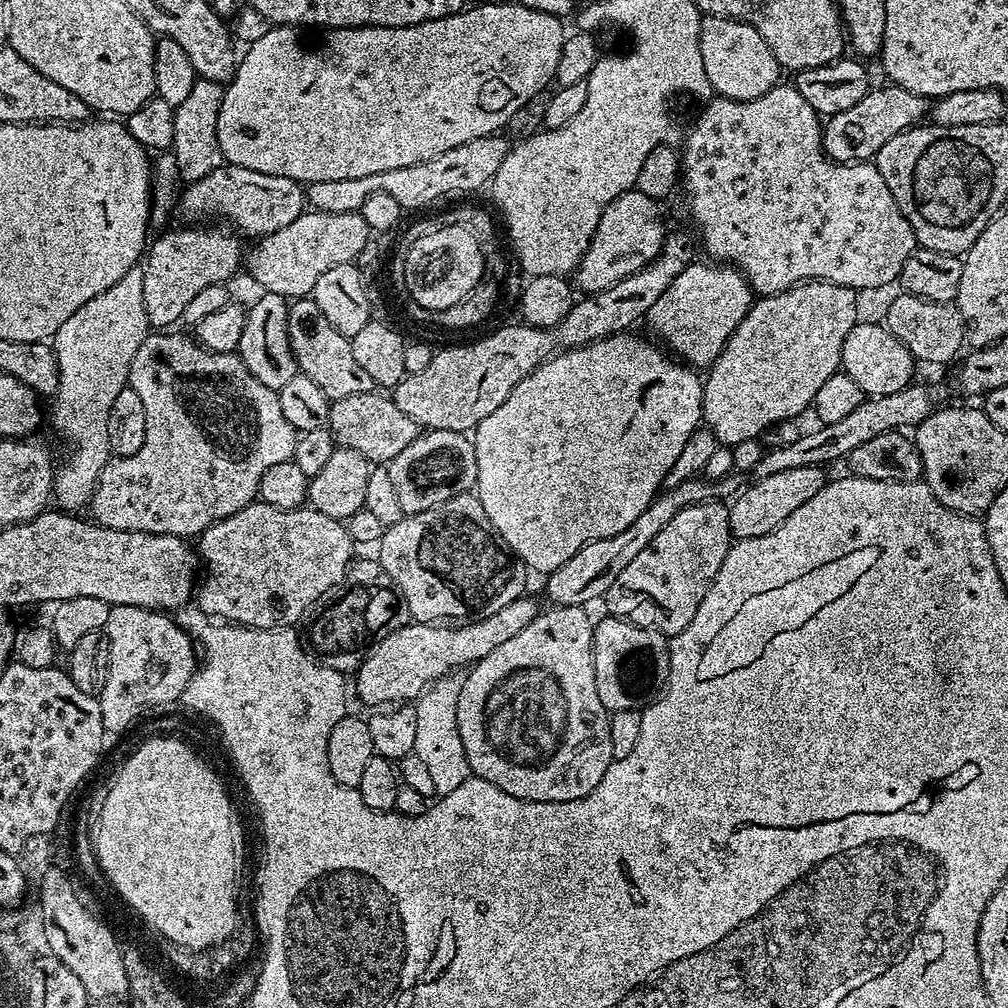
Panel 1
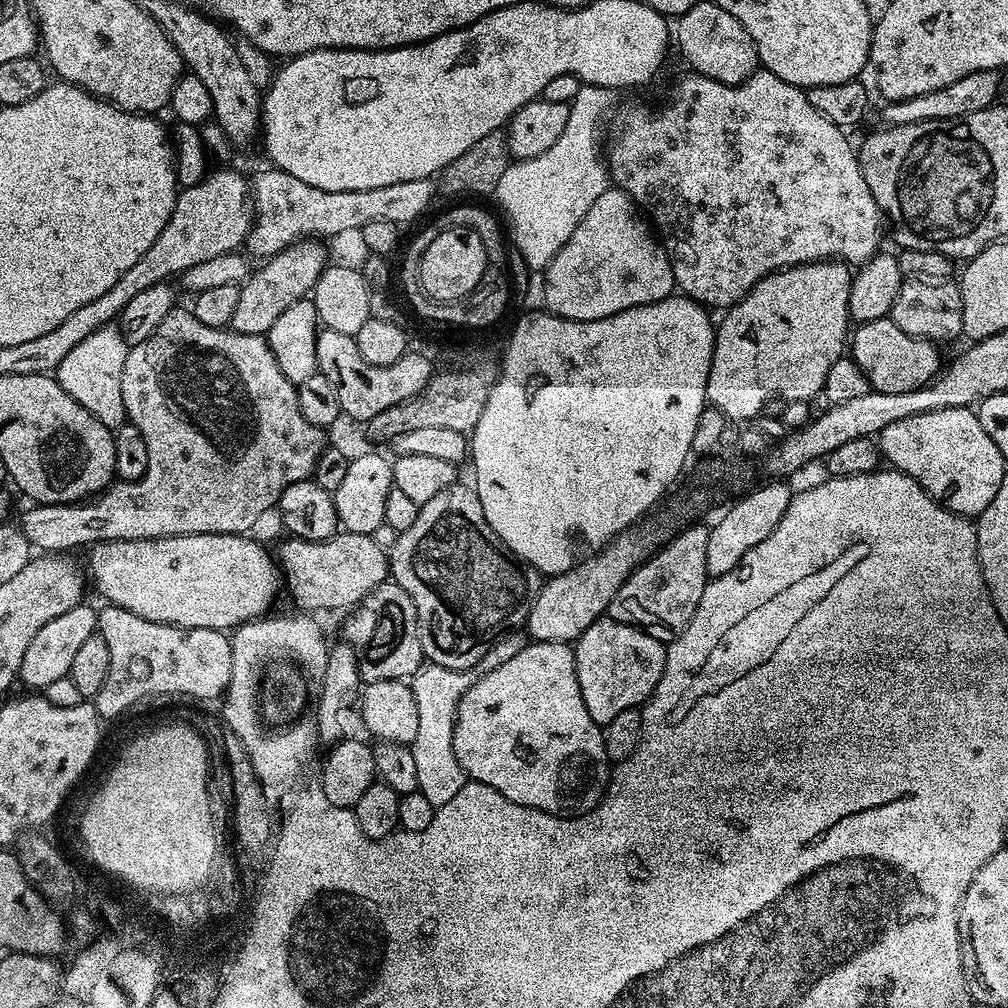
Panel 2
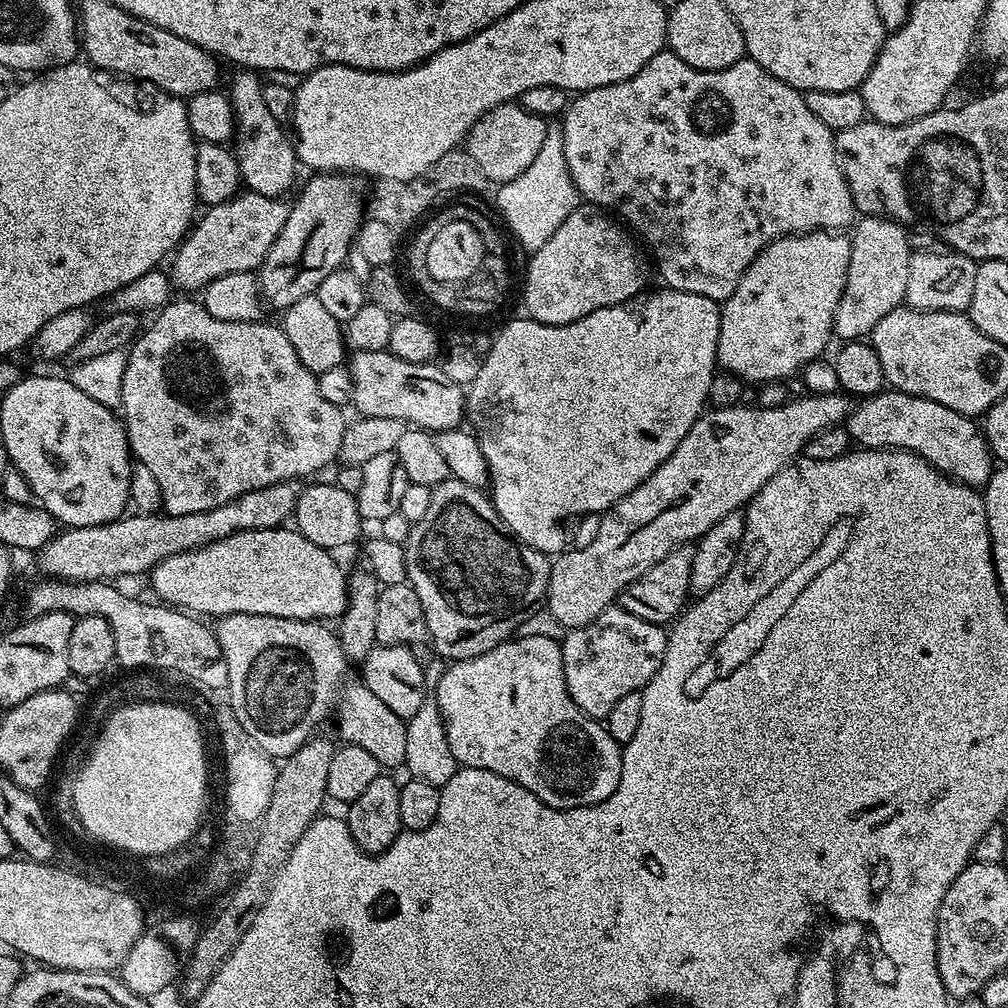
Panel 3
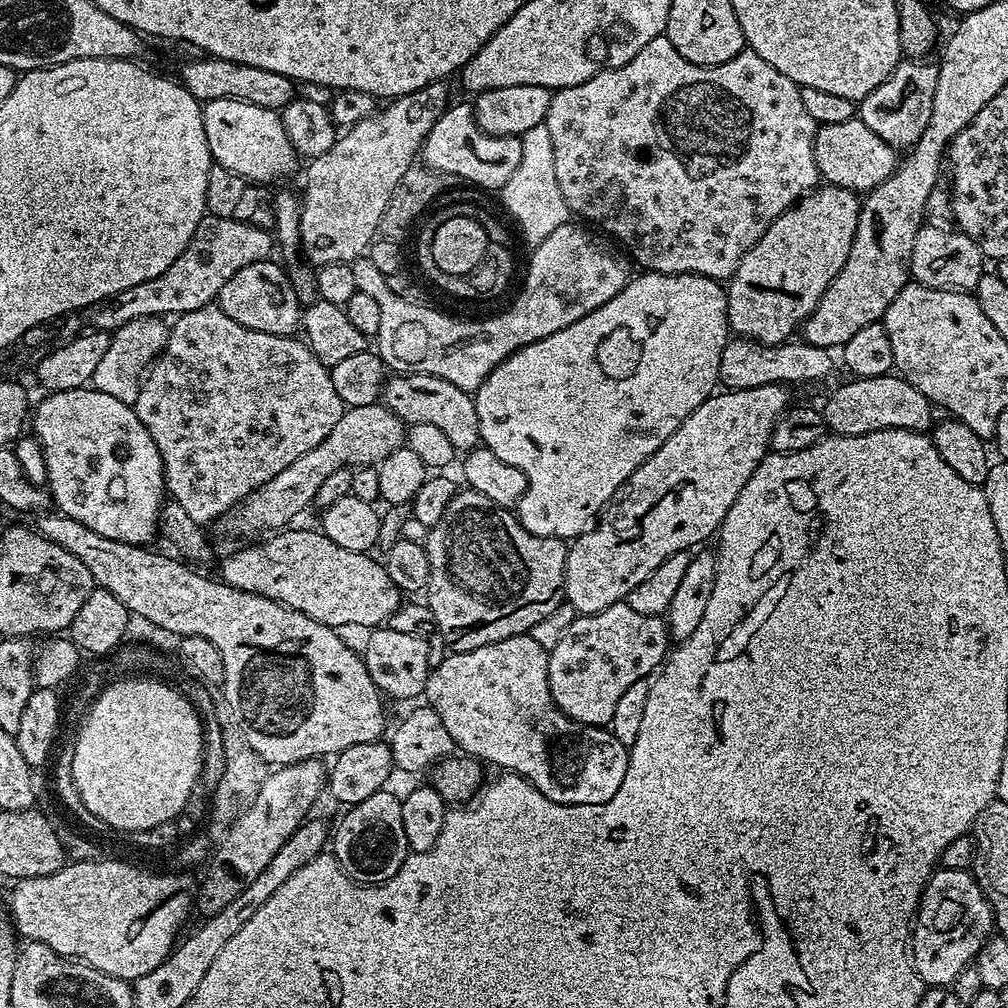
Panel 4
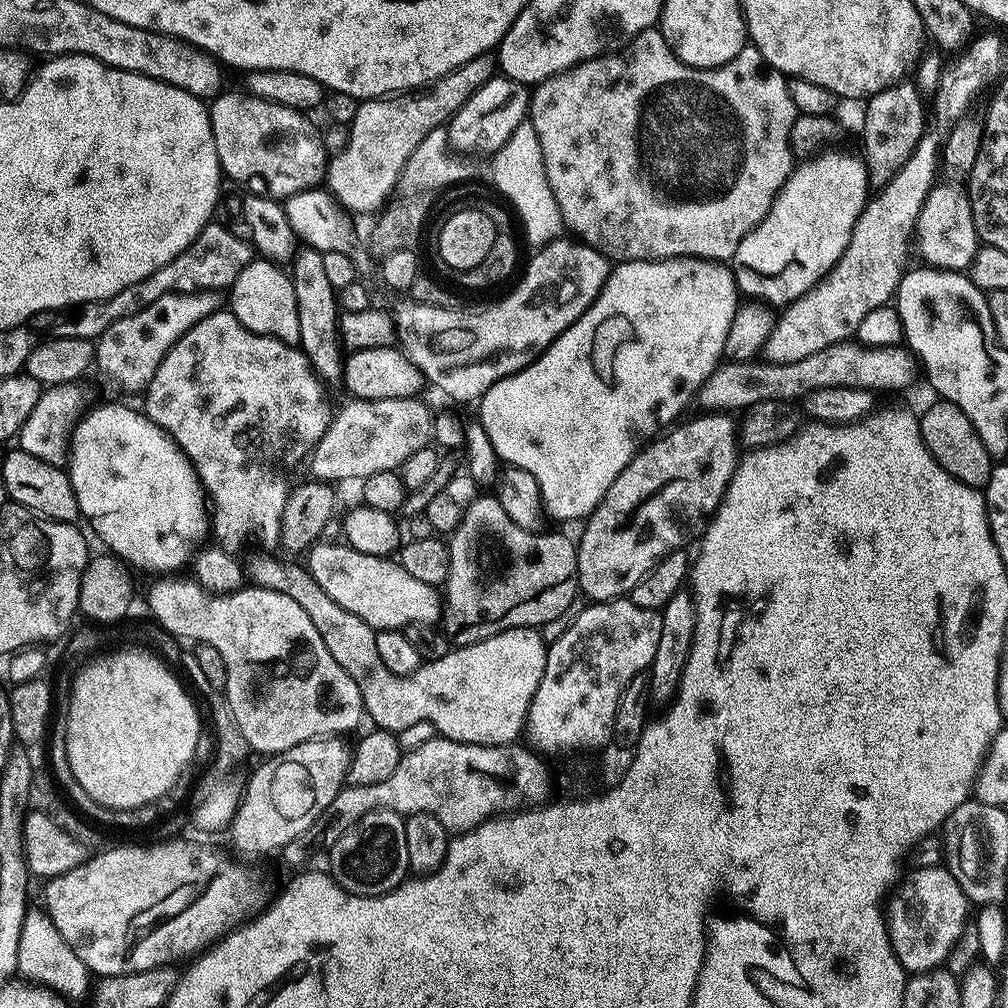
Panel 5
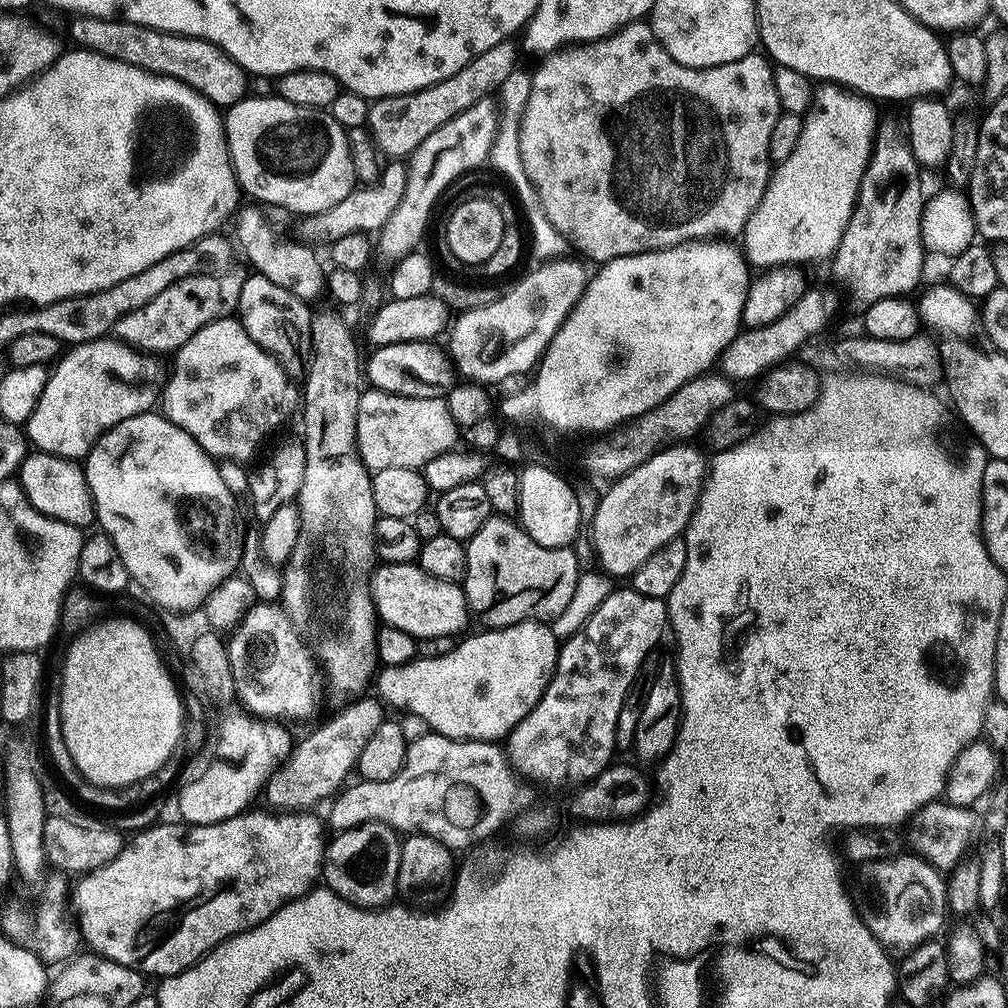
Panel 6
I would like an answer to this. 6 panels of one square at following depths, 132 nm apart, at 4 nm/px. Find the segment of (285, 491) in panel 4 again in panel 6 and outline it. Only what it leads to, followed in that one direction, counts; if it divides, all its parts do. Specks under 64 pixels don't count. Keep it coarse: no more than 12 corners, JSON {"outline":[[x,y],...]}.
{"outline":[[360,393],[356,449],[371,473],[423,469],[457,447],[439,396]]}

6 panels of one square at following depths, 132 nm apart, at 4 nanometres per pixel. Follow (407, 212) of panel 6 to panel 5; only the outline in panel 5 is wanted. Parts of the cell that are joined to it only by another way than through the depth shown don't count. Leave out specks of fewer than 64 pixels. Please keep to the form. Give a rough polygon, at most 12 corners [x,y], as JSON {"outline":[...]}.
{"outline":[[497,74],[452,117],[448,142],[496,152],[529,115],[527,87]]}

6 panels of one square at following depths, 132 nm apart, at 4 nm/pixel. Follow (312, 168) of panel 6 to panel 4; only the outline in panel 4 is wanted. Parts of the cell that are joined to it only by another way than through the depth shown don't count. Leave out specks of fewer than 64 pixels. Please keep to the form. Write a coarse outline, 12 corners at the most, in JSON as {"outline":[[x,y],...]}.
{"outline":[[207,101],[215,163],[260,186],[295,170],[277,109]]}

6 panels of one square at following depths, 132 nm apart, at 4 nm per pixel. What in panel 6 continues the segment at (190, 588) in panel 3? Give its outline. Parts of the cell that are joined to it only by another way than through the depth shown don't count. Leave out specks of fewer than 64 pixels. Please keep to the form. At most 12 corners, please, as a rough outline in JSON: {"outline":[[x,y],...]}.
{"outline":[[416,562],[372,573],[379,619],[417,641],[459,637],[463,587]]}

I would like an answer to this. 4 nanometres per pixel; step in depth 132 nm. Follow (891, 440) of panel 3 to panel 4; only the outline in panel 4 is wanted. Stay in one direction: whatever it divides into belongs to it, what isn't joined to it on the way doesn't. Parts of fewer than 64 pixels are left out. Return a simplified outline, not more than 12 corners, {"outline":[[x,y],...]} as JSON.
{"outline":[[899,374],[852,378],[822,404],[838,436],[933,427],[933,405]]}

